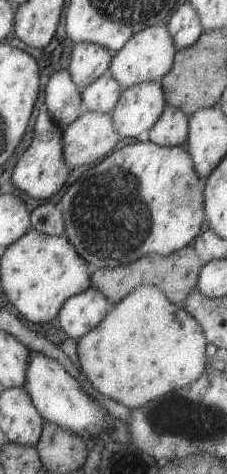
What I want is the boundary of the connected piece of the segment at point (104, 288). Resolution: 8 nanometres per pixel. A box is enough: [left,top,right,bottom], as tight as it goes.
[89,244,202,305]

